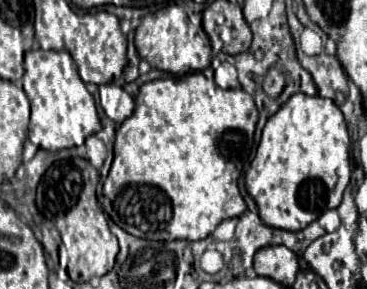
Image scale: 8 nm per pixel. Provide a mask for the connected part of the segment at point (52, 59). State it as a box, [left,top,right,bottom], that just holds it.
[24,48,100,152]

